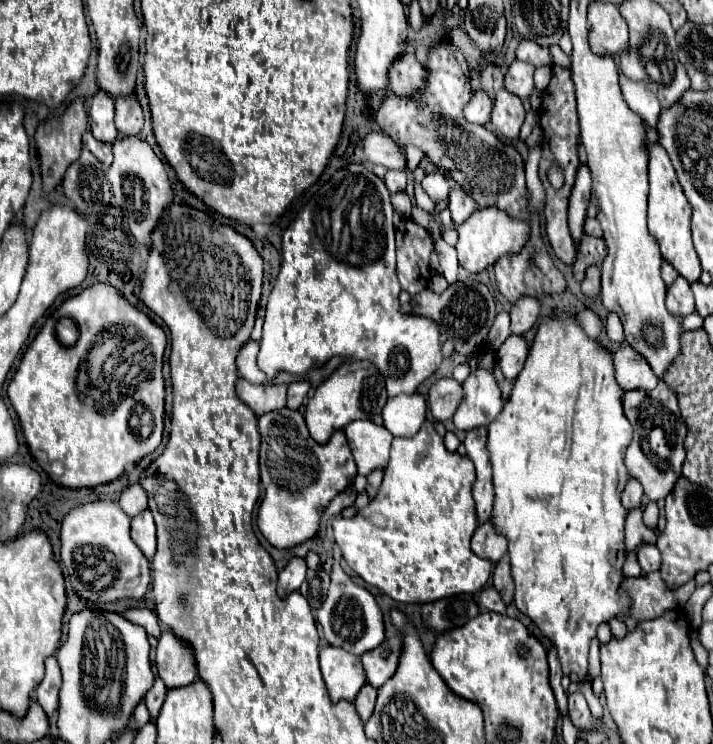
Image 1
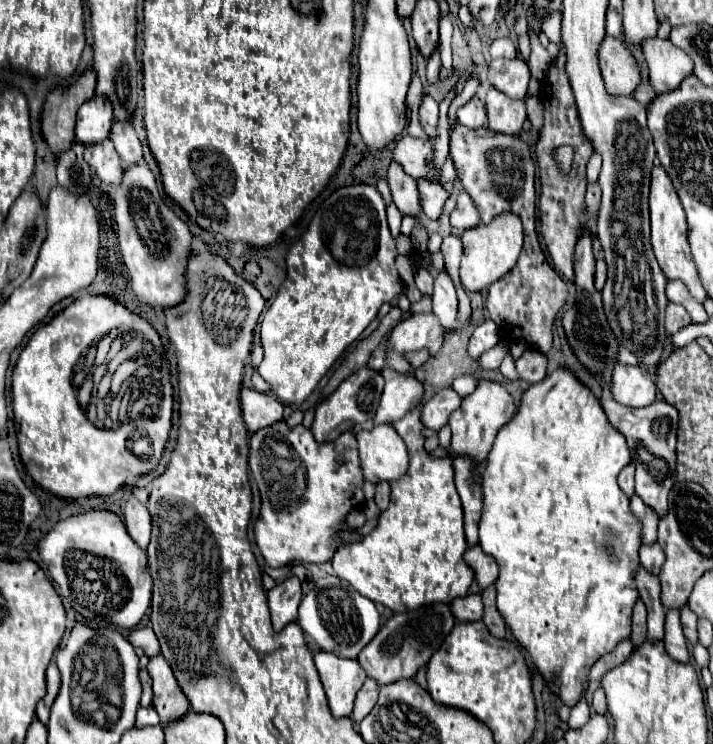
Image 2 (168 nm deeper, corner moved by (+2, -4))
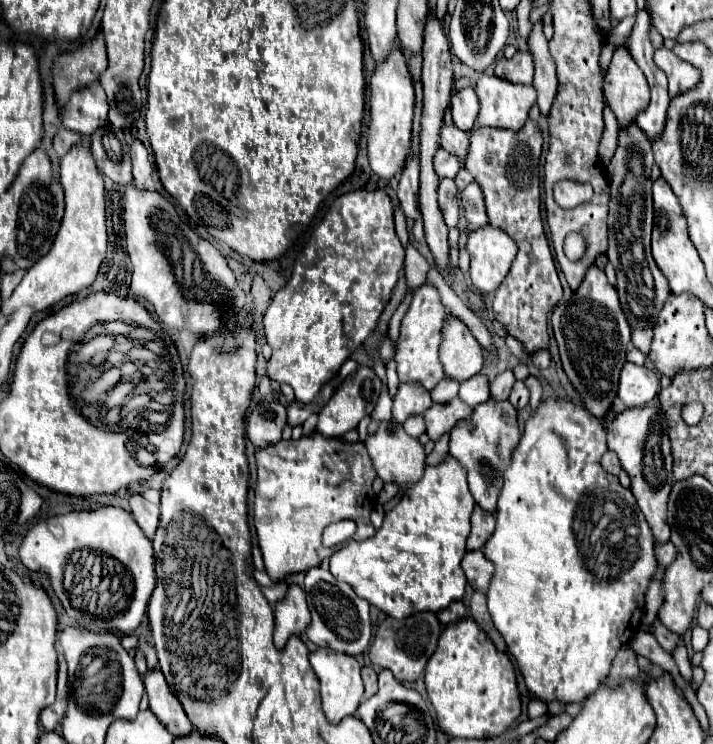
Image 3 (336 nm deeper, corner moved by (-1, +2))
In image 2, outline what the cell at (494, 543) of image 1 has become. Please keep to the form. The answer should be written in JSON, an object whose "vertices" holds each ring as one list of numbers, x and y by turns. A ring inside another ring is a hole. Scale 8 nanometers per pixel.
{"vertices":[[480,544,470,546,464,552,464,560,472,566,472,570,476,572,476,580,480,584,480,588,486,588,488,584,494,584,498,578,498,564,490,554,484,554]]}

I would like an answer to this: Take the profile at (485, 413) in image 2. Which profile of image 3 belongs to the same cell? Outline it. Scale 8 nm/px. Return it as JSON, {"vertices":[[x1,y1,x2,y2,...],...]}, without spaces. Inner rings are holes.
{"vertices":[[487,400,485,404,477,406,473,410,471,422,455,426,455,430,451,432,449,454,467,468,471,494,477,506,489,514,497,512,495,508,503,486,503,470,507,470,515,444,519,444,519,438,521,432,517,424,517,410,511,408,509,402,495,402,495,400]]}

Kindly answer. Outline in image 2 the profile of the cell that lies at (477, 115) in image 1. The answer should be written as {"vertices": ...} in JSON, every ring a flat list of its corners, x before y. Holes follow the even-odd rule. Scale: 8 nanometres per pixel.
{"vertices":[[472,96,464,106,458,108,458,122,476,130,486,126,486,112,484,112,484,104,478,96]]}

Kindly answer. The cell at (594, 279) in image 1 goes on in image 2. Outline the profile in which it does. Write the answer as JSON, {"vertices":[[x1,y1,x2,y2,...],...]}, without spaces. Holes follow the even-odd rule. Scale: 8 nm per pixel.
{"vertices":[[608,382,602,384,602,408,628,442,632,462,636,466,636,494,658,512,658,516,664,516,668,504,668,492,676,482,676,442,678,442,678,412,672,404,664,400,654,400,652,404,644,408,628,408,614,400,612,388]]}

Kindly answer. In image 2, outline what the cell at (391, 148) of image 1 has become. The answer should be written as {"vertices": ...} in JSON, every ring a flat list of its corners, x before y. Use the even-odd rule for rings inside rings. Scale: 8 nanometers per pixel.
{"vertices":[[412,136,398,138,392,152,392,160,398,162,404,168,404,172,408,172,416,180,424,174,430,174,428,170,430,156,432,156,432,144]]}

